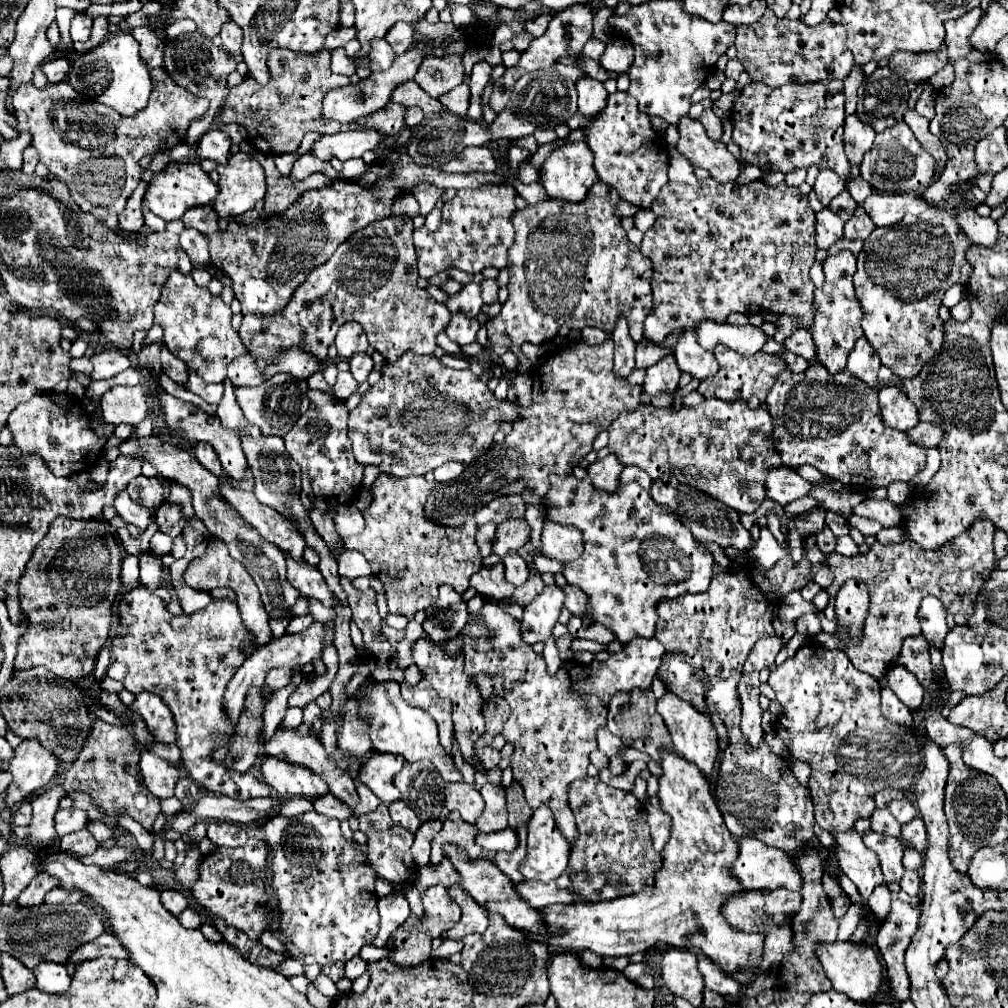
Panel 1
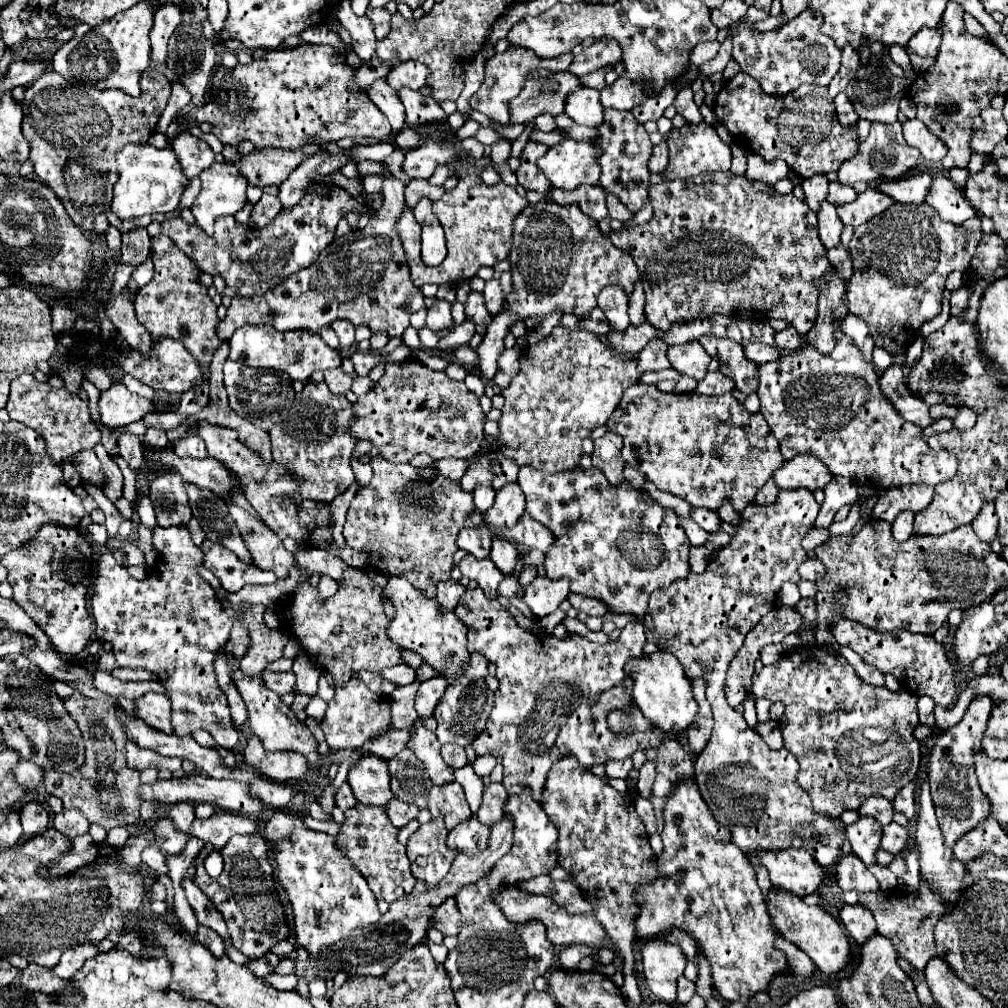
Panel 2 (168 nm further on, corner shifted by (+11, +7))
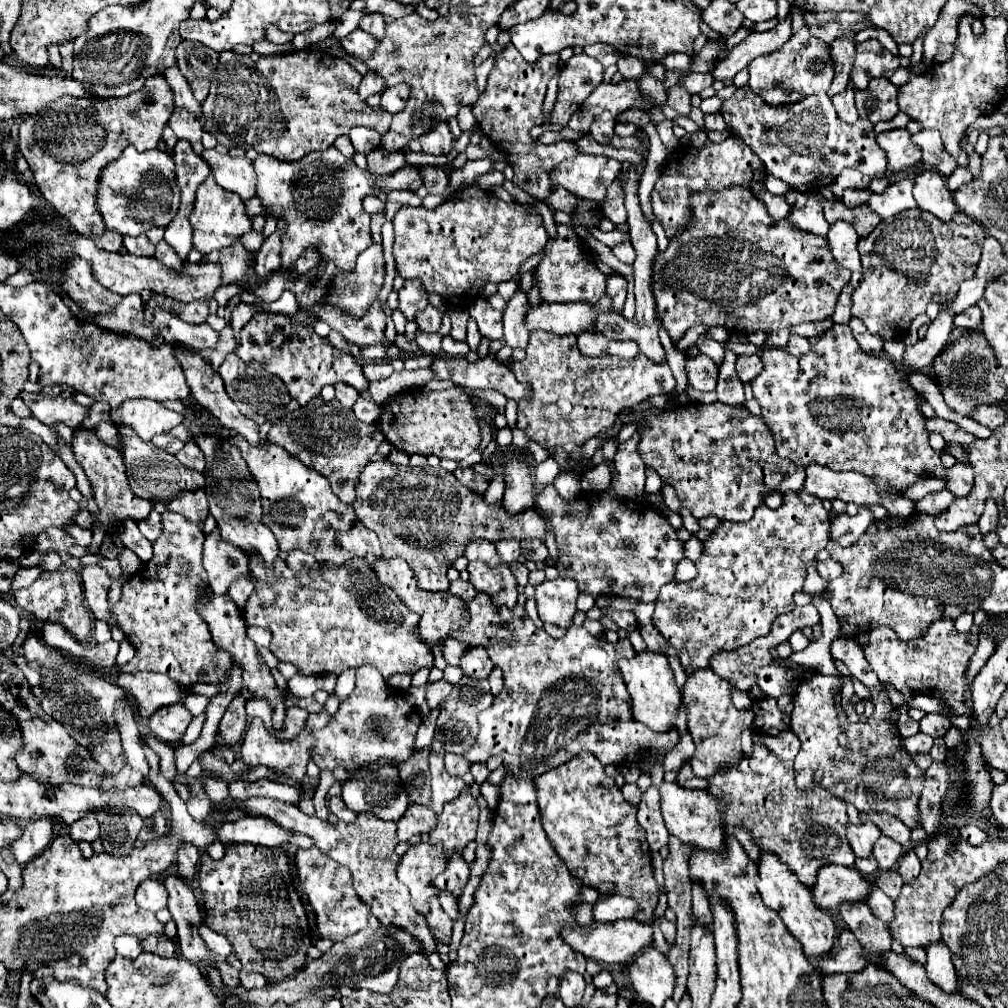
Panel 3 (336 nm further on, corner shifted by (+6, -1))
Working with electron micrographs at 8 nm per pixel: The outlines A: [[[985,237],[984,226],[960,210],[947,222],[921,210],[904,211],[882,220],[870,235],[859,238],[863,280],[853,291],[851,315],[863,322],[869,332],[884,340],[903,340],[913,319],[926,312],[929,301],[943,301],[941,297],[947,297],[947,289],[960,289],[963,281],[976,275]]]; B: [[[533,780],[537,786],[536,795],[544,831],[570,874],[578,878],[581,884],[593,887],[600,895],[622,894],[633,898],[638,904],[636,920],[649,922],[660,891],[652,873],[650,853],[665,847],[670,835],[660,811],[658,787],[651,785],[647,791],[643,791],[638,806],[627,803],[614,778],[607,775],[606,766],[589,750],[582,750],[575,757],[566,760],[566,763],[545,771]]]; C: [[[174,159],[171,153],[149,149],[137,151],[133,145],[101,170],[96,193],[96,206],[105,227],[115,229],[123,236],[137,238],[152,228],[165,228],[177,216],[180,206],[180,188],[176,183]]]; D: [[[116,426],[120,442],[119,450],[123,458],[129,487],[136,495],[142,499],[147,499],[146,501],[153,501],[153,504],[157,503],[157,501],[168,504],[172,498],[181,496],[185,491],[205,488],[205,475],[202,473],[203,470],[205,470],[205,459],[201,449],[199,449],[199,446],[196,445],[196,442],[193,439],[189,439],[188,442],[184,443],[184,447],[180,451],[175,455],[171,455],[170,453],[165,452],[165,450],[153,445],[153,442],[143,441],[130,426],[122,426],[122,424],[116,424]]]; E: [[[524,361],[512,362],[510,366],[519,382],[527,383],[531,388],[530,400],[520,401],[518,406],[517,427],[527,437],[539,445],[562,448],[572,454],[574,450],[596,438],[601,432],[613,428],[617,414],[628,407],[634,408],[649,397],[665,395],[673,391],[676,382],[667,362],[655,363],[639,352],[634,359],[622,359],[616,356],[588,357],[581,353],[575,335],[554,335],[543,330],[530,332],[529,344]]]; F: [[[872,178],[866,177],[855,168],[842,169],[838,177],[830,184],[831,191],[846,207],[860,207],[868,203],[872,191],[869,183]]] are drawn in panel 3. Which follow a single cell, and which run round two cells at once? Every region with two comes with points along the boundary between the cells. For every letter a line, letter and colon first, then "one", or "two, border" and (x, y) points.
A: one
B: two, border (638, 806), (637, 821), (645, 833), (645, 841), (650, 852)
C: one
D: two, border (174, 455), (183, 465), (201, 472)
E: one
F: two, border (867, 188), (849, 188), (841, 195), (841, 199)

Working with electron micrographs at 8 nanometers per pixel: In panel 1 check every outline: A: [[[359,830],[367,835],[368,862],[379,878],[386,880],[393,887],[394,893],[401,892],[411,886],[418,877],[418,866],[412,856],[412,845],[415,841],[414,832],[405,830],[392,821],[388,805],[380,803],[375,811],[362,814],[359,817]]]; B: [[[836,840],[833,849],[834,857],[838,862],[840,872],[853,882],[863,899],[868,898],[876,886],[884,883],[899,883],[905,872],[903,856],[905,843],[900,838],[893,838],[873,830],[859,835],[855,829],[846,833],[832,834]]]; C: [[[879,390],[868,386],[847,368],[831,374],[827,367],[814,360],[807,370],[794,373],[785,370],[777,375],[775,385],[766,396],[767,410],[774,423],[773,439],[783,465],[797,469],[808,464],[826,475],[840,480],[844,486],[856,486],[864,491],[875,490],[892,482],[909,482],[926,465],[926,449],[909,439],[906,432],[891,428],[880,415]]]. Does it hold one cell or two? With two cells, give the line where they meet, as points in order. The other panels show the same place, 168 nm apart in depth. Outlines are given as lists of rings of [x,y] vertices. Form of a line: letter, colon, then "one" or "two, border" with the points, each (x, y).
A: one
B: two, border (862, 835), (862, 841), (878, 859), (884, 882)
C: one

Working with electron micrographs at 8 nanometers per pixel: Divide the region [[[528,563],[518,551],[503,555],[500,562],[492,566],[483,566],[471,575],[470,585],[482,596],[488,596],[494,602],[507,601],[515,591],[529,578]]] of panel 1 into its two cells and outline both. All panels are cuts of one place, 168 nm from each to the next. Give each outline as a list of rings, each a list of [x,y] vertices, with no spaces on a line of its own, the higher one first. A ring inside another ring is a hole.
[[[518,551],[503,555],[500,562],[504,565],[504,574],[511,585],[521,586],[529,578],[528,563],[519,555]]]
[[[497,562],[492,566],[483,566],[471,575],[470,585],[477,593],[488,596],[496,603],[507,601],[516,588],[507,581],[502,562]]]

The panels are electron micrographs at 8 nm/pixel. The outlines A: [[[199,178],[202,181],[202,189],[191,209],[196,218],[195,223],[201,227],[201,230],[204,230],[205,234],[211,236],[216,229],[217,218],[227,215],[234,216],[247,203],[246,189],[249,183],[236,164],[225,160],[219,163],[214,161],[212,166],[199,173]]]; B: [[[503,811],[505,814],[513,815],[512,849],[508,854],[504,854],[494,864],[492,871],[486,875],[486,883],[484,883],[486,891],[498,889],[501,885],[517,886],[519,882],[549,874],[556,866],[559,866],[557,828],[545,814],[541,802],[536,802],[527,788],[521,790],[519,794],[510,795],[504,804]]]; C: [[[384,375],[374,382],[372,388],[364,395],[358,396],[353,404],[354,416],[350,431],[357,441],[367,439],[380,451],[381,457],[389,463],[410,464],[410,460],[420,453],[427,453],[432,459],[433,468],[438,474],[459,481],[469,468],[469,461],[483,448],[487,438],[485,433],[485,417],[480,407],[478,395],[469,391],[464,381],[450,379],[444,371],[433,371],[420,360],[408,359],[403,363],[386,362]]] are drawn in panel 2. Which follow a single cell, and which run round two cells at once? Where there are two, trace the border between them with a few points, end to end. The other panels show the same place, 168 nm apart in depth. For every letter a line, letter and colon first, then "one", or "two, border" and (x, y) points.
A: one
B: one
C: two, border (435, 460), (444, 456), (467, 460)

